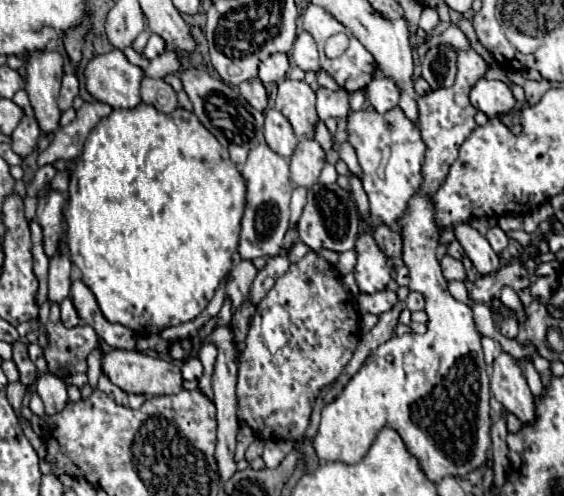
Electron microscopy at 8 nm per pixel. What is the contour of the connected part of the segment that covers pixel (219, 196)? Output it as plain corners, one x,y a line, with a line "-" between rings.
141,103
137,109
113,111
111,115
101,119
101,123
97,123
97,127
93,127
93,131
89,133
89,139
83,145
83,153
77,157
77,167
69,181
69,203
63,213
67,221
65,241
71,253
71,261
79,267
83,283
93,291
103,315
111,323
121,323
137,331
139,335
155,335
165,327
181,325
185,321
195,319
207,307
217,285
227,277
231,269
231,255
237,251
243,209
245,209
245,179
231,163
225,147
221,147
221,143
199,123
199,119
181,107
165,115
159,113
155,107

